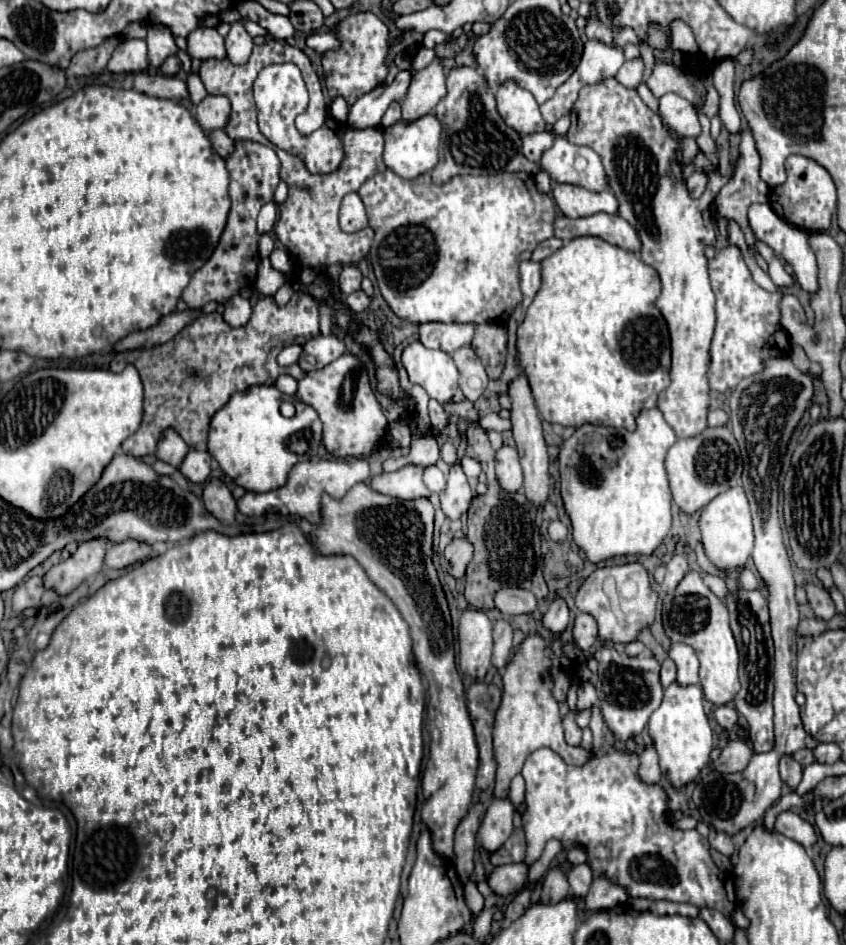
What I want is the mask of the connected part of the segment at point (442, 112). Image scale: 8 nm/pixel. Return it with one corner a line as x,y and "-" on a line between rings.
454,67
446,77
446,89
446,97
440,99
434,109
442,123
440,161
432,171
432,181
436,185
446,183
454,175
496,175
504,171
536,173
536,163
530,163
522,155
520,135
504,123
496,111
494,91
474,67

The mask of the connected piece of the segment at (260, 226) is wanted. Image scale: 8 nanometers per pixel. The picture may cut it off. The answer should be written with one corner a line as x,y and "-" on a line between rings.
270,201
262,206
257,218
257,230
260,233
268,233
274,228
278,218
278,206
274,205
274,201

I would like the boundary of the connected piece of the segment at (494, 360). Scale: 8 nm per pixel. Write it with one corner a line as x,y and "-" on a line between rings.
494,323
476,325
472,349
486,367
488,377
500,377
506,363
506,329

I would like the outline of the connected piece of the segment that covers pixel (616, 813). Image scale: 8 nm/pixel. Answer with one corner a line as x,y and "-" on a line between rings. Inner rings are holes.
536,749
524,763
522,775
526,779
526,805
528,811
522,815
524,833
526,833
526,865
532,865
540,859
546,841
558,839
564,849
576,845
584,847
586,863
592,867
594,879
604,875
612,883
620,883
630,897
646,899
670,899
678,903
692,903
696,907
718,909
726,917
736,907
734,881
730,875
720,871
712,857
708,839
702,837
696,829
682,831
674,829
668,819
668,795
660,785
648,785
638,777
640,757
630,751
612,751
604,755
592,755
584,767
574,767
564,763
560,755
552,749

